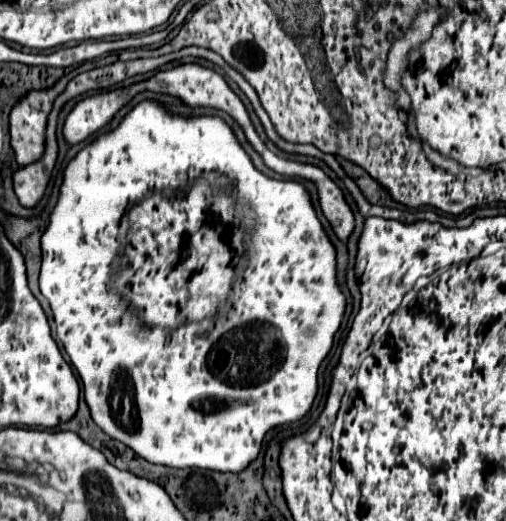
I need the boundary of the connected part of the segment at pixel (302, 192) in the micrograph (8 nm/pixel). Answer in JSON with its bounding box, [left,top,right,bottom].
[40,101,346,473]

